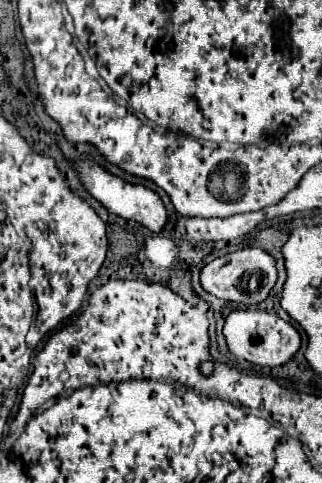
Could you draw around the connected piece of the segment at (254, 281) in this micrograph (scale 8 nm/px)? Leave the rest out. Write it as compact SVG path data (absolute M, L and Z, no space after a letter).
M245 247L233 253L227 253L211 263L207 263L201 269L201 285L205 291L211 295L225 299L225 301L235 301L243 305L257 305L267 299L271 289L277 283L277 267L275 259L263 251L261 247Z

